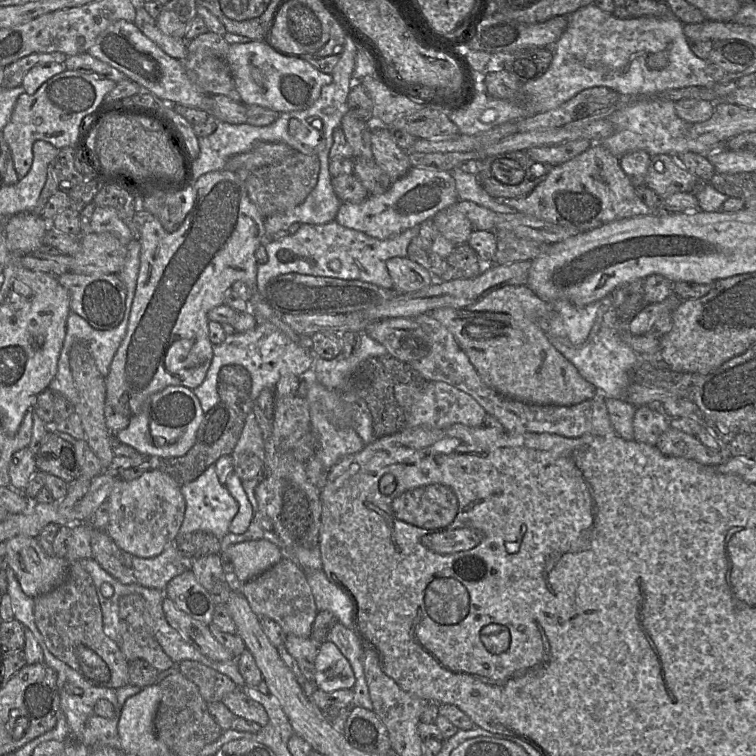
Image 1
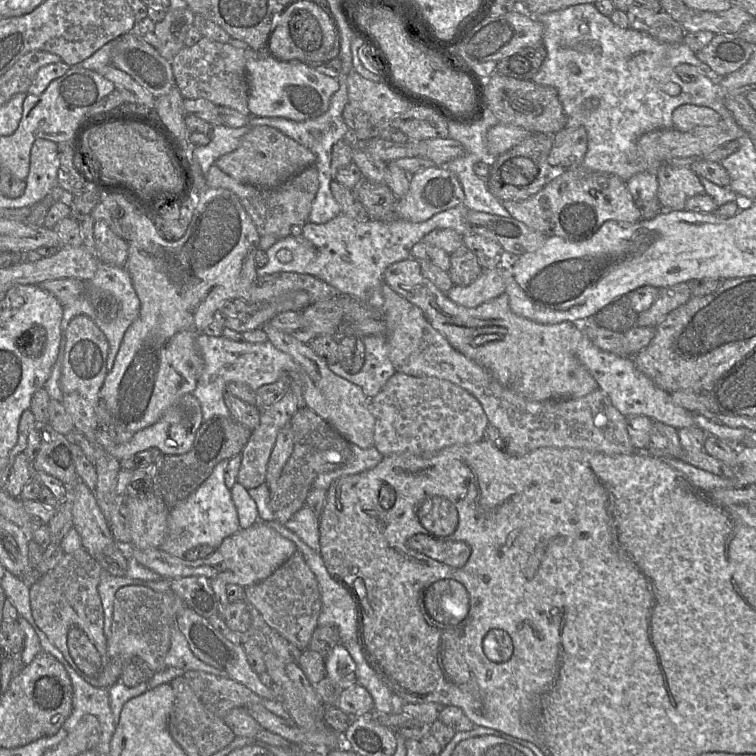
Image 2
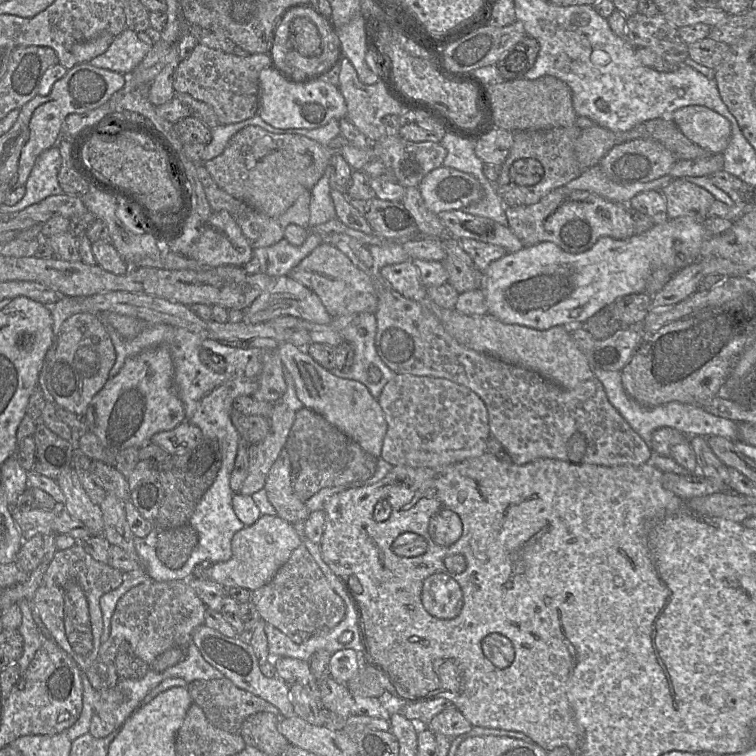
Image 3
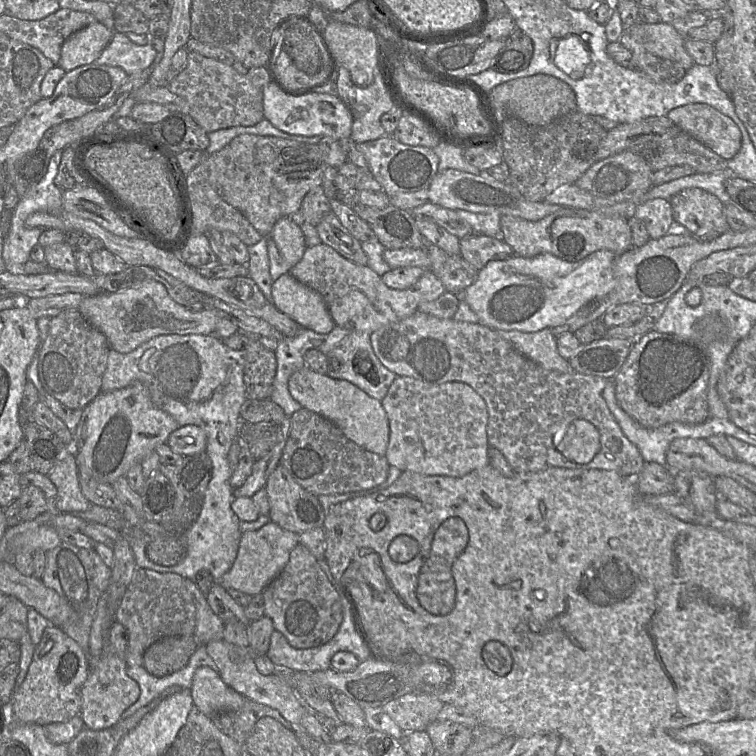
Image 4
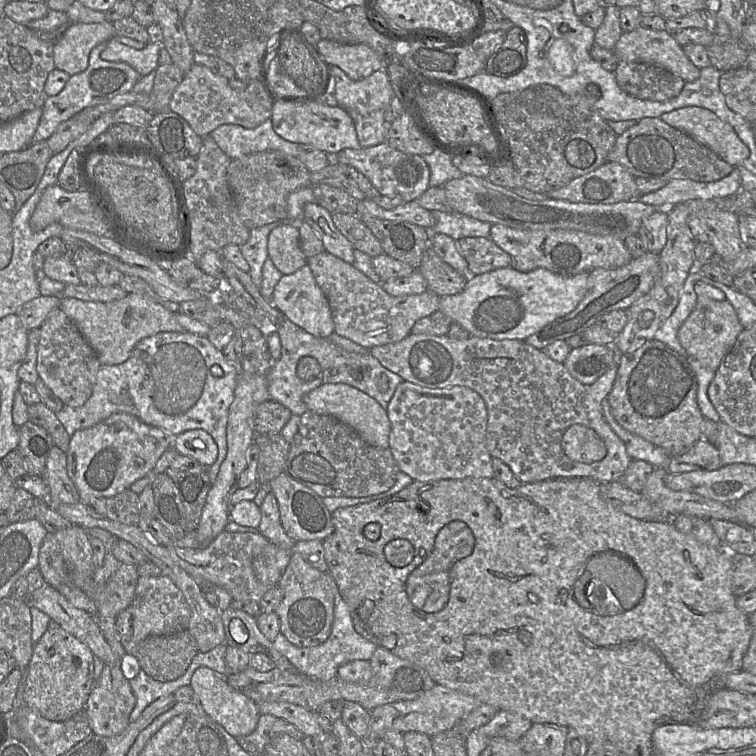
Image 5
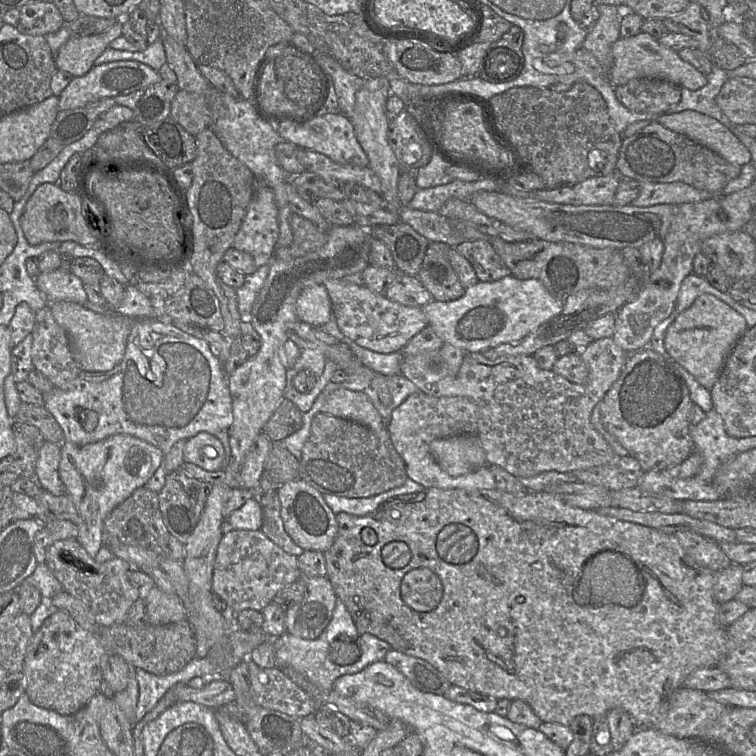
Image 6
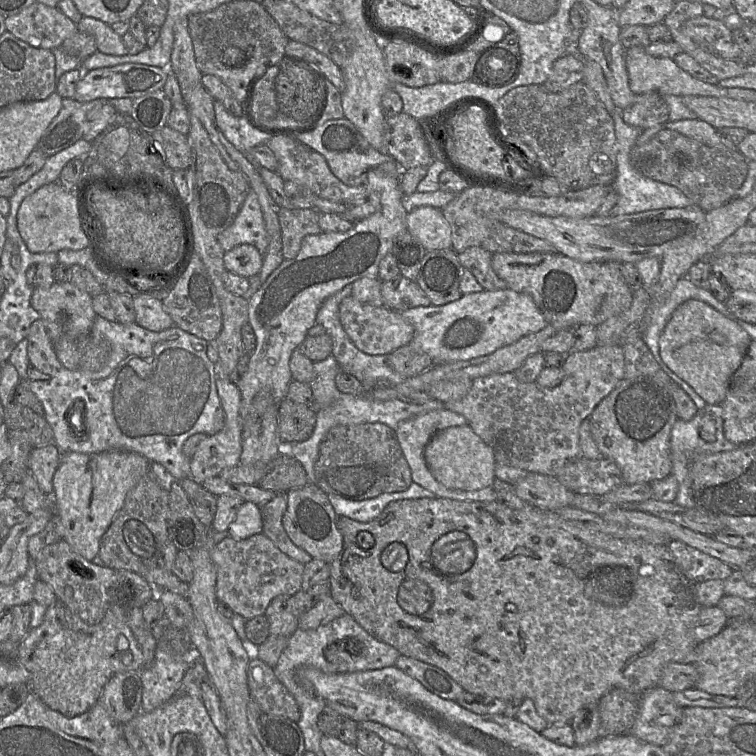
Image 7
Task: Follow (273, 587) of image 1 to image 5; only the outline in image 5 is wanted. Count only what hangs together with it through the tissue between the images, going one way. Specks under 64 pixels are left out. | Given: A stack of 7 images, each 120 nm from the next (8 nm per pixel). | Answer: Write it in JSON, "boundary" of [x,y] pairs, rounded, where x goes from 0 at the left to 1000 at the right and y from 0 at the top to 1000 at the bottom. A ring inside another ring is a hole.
{"boundary":[[[386,730],[382,746],[368,774],[374,779],[374,792],[364,806],[370,821],[370,837],[393,856],[414,856],[429,851],[437,840],[442,819],[442,787],[433,767],[433,757],[425,757],[407,746],[394,730]]]}

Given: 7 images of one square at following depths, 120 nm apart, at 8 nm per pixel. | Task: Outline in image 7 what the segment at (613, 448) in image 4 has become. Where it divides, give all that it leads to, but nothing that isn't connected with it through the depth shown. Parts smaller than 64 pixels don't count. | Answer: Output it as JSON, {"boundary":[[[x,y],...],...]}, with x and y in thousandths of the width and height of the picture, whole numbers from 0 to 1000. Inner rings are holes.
{"boundary":[[[823,455],[815,456],[788,456],[780,463],[775,464],[755,464],[747,470],[747,475],[742,483],[746,493],[745,503],[734,512],[722,513],[713,511],[706,505],[688,505],[679,492],[671,492],[664,495],[652,495],[647,497],[632,499],[624,503],[624,511],[619,521],[606,530],[586,532],[587,538],[599,545],[603,545],[614,550],[618,556],[618,561],[624,569],[647,590],[652,593],[653,606],[657,615],[671,615],[680,619],[690,620],[697,624],[716,626],[720,628],[734,630],[737,624],[747,616],[753,610],[767,604],[766,590],[766,566],[770,557],[776,553],[787,541],[787,538],[806,522],[816,508],[827,500],[827,480],[825,480],[825,464]]]}

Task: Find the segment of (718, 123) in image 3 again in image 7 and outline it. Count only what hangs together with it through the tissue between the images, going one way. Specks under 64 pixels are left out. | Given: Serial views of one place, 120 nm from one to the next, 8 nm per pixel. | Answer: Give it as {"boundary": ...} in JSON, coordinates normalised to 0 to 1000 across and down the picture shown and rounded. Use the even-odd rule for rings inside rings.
{"boundary":[[[905,157],[899,160],[884,160],[880,168],[897,176],[925,187],[938,194],[959,193],[975,197],[971,190],[959,187],[950,173],[939,164],[926,157]]]}

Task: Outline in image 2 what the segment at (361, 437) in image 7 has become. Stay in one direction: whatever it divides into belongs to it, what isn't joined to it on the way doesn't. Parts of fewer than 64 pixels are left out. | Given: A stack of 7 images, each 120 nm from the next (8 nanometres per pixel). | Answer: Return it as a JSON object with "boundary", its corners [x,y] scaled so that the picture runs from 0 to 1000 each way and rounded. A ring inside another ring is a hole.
{"boundary":[[[407,538],[398,540],[384,557],[389,593],[368,632],[364,649],[357,651],[356,669],[362,687],[372,693],[405,668],[405,659],[421,628],[448,620],[464,610],[463,587],[429,554]]]}

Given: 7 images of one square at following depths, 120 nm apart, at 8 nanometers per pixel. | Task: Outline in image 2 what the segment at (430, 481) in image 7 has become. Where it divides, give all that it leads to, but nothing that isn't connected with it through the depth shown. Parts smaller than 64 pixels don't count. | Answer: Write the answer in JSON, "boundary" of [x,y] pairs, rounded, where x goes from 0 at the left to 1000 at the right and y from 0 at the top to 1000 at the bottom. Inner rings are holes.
{"boundary":[[[520,495],[501,520],[489,528],[496,553],[495,591],[507,603],[541,599],[569,604],[587,593],[638,583],[646,562],[634,530],[603,508],[577,499]]]}

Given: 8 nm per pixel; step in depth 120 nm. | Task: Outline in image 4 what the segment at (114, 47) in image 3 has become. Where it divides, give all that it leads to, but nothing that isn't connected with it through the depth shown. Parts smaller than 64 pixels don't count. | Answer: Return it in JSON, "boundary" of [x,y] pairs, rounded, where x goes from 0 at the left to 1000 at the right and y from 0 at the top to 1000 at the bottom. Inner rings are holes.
{"boundary":[[[153,41],[126,83],[157,89],[171,101],[198,89],[206,71],[200,58],[181,60],[167,45]]]}

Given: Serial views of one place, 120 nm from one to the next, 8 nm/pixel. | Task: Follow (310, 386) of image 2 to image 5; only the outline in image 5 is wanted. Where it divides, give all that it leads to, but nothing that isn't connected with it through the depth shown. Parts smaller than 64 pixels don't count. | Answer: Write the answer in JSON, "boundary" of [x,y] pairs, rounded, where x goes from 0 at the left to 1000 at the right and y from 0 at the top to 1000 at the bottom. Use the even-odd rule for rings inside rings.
{"boundary":[[[429,505],[422,512],[402,522],[401,530],[407,542],[421,548],[439,550],[463,565],[487,587],[512,594],[515,593],[515,575],[517,569],[512,545],[488,522],[454,507]]]}

